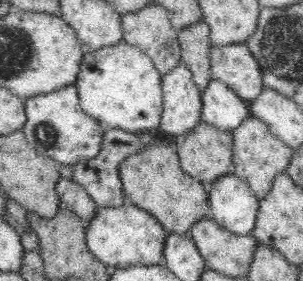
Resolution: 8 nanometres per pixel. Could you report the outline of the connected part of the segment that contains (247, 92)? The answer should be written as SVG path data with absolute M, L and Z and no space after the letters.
M245 43L211 45L208 57L212 79L226 83L241 100L250 103L264 91L259 62Z

